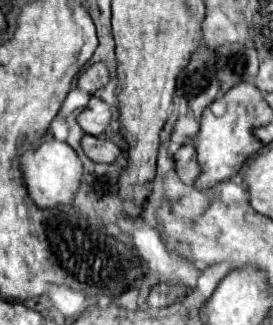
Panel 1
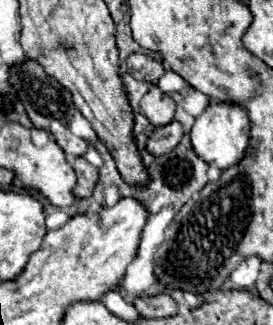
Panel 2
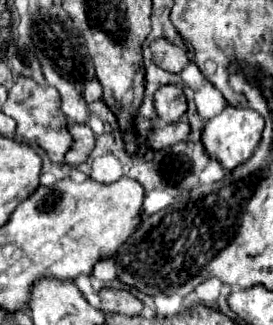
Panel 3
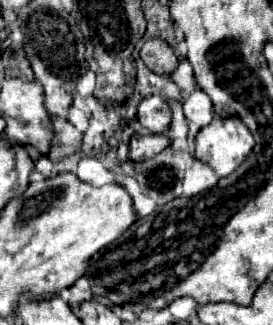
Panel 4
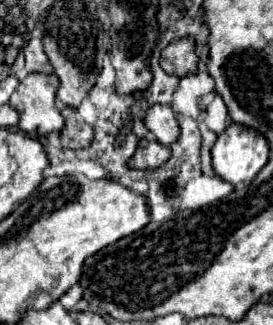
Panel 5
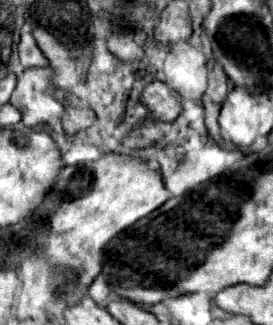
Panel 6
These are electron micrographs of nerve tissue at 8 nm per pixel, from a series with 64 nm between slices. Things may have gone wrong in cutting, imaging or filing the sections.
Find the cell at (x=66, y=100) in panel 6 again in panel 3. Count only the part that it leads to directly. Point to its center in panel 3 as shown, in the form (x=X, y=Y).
(x=83, y=138)

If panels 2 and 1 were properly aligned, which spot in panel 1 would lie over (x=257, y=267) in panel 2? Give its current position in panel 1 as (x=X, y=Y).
(x=57, y=301)

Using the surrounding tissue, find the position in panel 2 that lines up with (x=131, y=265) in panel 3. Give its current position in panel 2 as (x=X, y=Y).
(x=160, y=277)

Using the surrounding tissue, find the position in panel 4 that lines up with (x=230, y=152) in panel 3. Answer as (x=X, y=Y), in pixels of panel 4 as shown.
(x=217, y=166)

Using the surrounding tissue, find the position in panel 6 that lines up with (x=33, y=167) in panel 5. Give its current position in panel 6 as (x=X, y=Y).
(x=43, y=161)

